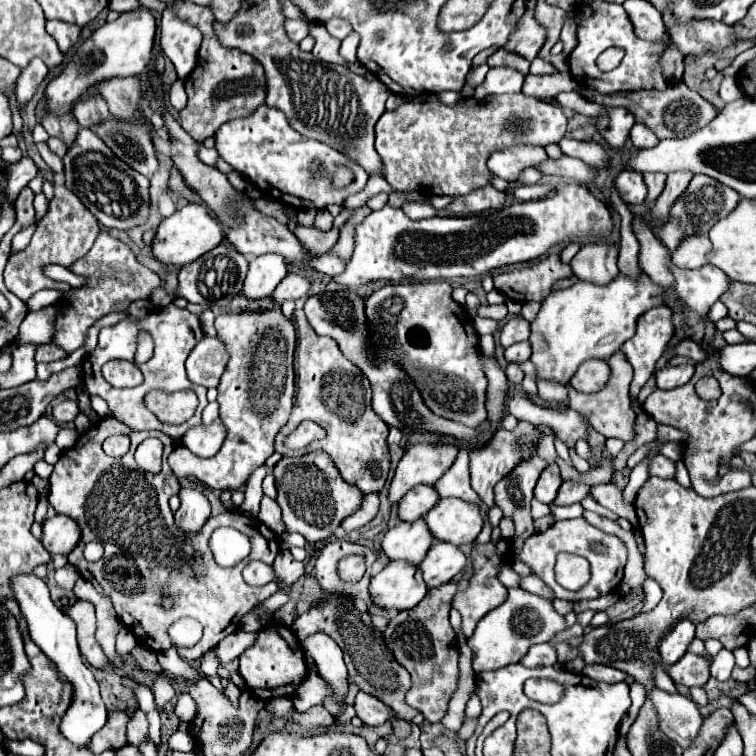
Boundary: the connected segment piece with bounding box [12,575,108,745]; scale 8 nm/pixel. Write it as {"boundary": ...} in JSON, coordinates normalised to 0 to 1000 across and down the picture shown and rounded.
{"boundary":[[[48,761],[19,763],[16,766],[16,779],[19,779],[19,790],[24,792],[26,806],[34,816],[34,821],[37,821],[42,848],[71,874],[77,888],[85,896],[90,896],[90,901],[98,906],[98,927],[95,927],[93,938],[87,940],[87,946],[79,956],[79,967],[85,967],[85,975],[90,980],[95,980],[98,985],[116,985],[119,975],[140,959],[143,940],[138,935],[138,927],[132,925],[130,903],[124,901],[122,888],[114,882],[114,877],[106,869],[103,851],[101,851],[101,827],[85,808],[79,808],[69,798],[61,771],[56,766],[50,766]]]}

